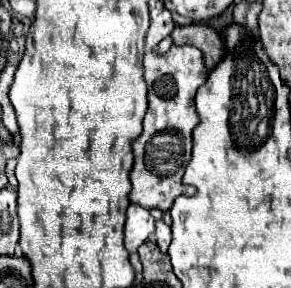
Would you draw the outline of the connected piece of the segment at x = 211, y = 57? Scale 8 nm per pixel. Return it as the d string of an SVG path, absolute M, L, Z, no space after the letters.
M191 24L191 26L177 26L171 32L173 44L175 46L183 46L183 44L191 44L195 48L199 48L203 52L203 60L207 70L213 70L213 66L223 58L225 50L223 50L223 40L217 34L215 28L207 26L207 24Z

